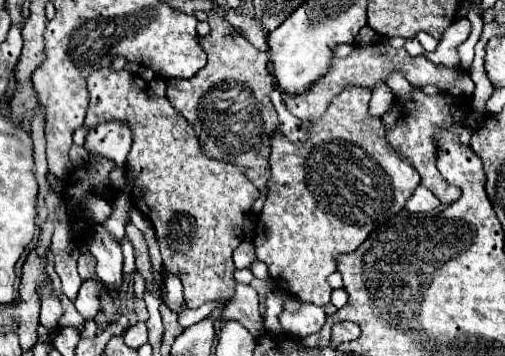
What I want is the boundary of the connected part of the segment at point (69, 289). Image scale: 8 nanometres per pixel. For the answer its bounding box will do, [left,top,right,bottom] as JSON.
[50,224,82,301]

